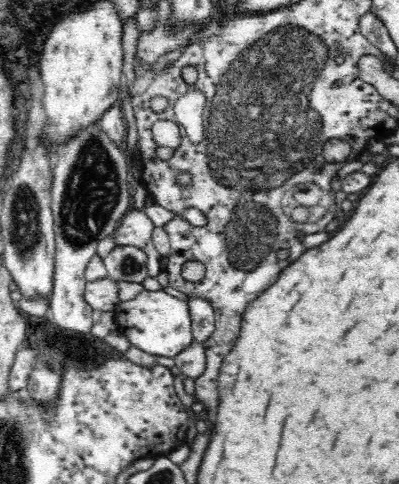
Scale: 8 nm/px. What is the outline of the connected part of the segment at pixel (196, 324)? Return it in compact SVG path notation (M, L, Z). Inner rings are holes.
M195 295L189 296L186 303L189 307L193 340L202 343L215 330L215 309L213 309L211 301Z

